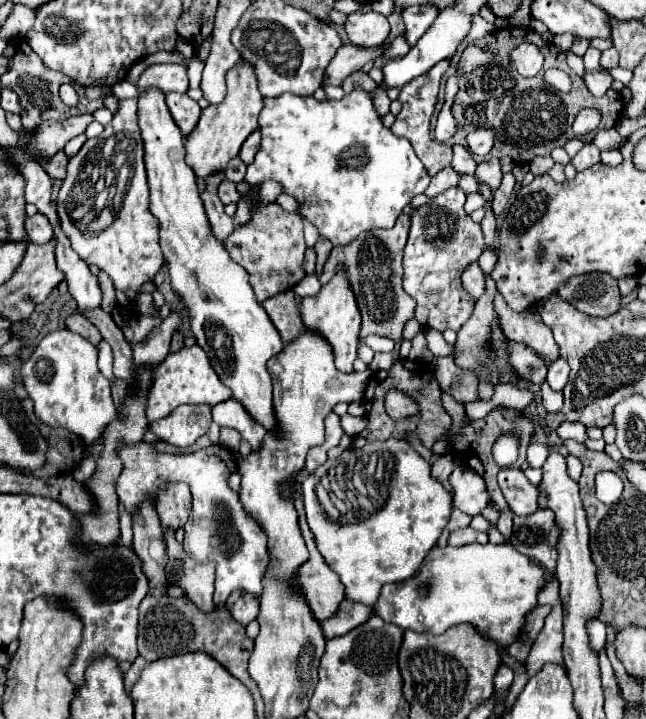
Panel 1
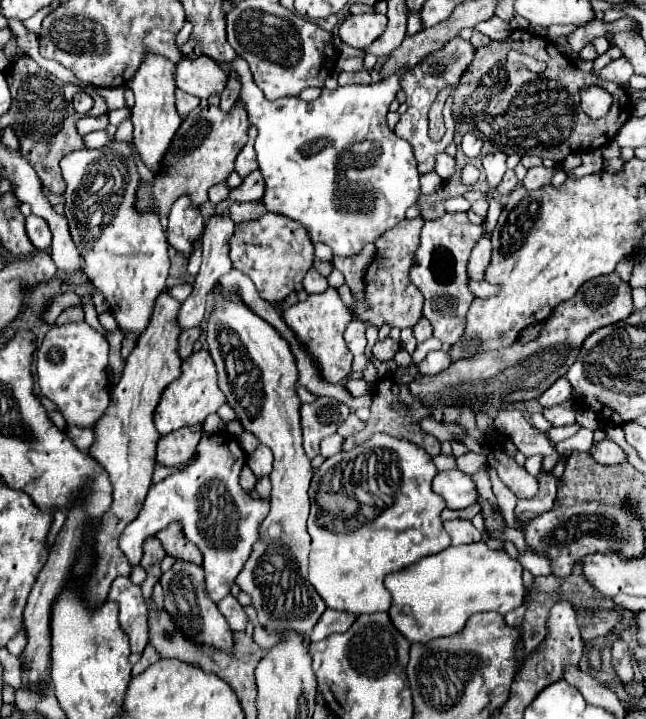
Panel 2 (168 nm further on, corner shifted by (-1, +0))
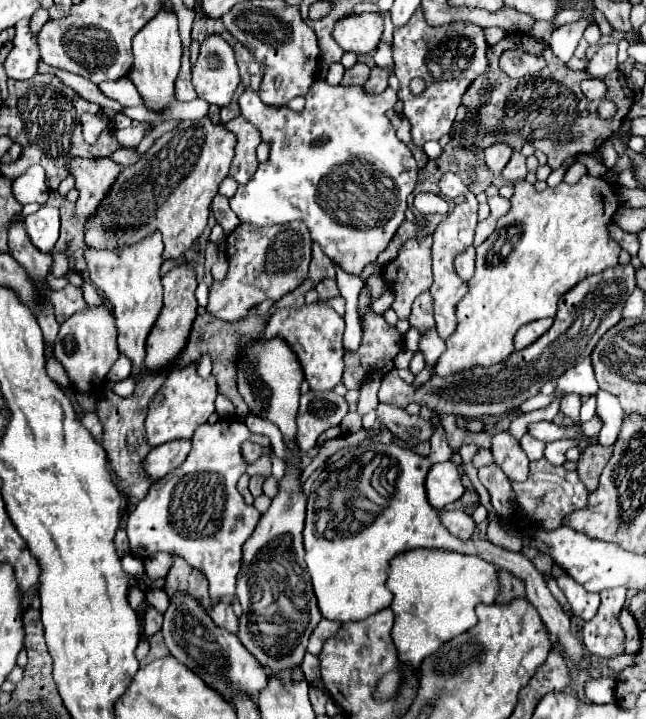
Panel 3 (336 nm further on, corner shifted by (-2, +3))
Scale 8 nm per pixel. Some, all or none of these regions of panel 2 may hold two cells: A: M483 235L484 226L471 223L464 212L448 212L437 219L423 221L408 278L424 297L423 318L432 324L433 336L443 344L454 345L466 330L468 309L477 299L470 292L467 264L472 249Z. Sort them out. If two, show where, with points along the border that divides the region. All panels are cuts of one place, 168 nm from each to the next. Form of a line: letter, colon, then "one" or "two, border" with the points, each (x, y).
A: one

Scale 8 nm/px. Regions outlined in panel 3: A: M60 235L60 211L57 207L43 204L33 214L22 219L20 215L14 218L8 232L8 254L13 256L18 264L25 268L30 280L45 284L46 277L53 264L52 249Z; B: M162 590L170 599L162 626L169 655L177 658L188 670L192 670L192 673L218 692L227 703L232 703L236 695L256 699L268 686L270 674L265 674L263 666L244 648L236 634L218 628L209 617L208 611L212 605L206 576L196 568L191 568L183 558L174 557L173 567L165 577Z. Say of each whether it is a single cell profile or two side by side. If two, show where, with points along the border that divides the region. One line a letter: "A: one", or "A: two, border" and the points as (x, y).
A: two, border (23, 219), (24, 230), (31, 244), (36, 249), (51, 253)
B: two, border (170, 599), (176, 592), (185, 592), (207, 611)

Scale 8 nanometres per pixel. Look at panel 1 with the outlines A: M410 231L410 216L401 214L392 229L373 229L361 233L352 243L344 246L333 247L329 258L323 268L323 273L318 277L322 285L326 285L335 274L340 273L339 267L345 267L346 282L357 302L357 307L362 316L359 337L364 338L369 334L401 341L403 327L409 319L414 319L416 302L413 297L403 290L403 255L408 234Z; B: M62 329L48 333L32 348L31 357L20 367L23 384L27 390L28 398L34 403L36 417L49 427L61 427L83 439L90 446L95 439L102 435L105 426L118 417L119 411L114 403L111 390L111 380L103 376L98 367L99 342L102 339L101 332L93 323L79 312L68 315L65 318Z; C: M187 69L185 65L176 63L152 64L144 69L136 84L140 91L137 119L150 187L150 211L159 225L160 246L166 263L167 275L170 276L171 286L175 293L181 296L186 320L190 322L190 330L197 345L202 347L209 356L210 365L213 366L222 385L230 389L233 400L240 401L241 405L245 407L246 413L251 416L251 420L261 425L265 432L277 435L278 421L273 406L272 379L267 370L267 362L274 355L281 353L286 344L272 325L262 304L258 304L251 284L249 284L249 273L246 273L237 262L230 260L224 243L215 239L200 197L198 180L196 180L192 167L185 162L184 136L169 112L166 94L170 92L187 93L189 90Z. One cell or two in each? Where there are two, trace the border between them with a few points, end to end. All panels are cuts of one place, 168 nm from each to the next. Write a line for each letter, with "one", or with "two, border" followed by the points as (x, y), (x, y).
A: one
B: two, border (65, 328), (80, 334), (96, 346)
C: two, border (140, 92), (146, 87), (153, 85), (157, 86), (165, 94)

